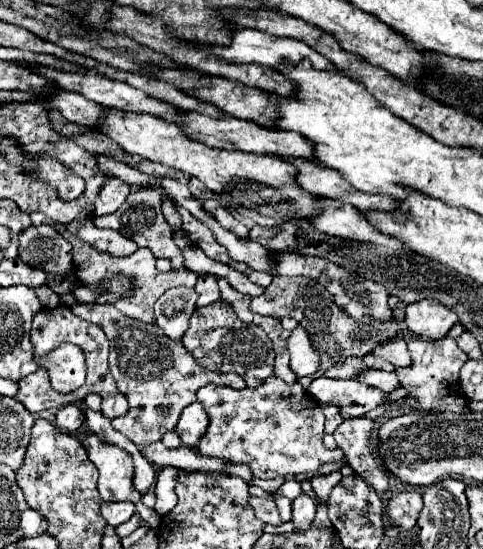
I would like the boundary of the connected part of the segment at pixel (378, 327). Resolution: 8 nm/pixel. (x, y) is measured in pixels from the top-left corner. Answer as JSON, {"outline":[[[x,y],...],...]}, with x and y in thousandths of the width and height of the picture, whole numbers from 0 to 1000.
{"outline":[[[569,505],[565,515],[549,526],[549,534],[520,548],[520,566],[536,570],[536,574],[573,577],[573,581],[582,581],[582,577],[611,577],[636,599],[636,607],[644,607],[648,636],[660,643],[665,665],[660,665],[656,679],[615,694],[631,709],[640,705],[640,698],[652,687],[669,683],[681,668],[710,665],[710,658],[718,650],[756,650],[781,628],[789,628],[797,621],[810,621],[810,617],[818,617],[818,614],[839,607],[839,592],[830,592],[830,585],[818,574],[805,585],[776,585],[768,577],[752,577],[747,585],[727,581],[689,548],[681,530],[665,515],[656,515],[652,508],[640,508],[640,505]]]}

